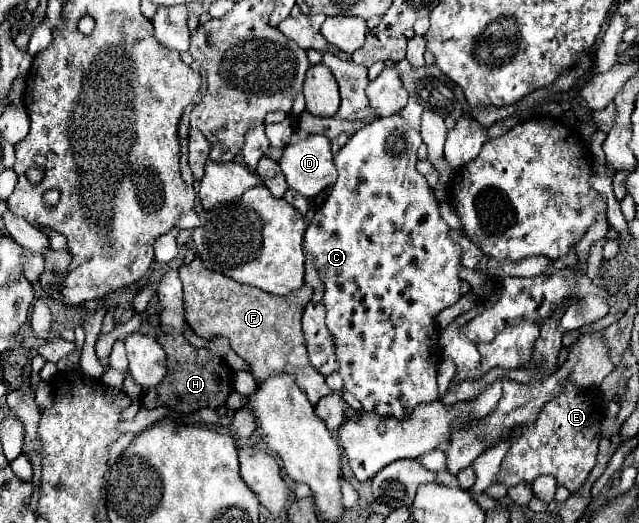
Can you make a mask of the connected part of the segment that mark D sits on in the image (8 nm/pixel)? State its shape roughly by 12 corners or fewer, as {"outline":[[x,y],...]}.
{"outline":[[308,135],[280,159],[306,197],[336,181],[330,139]]}

